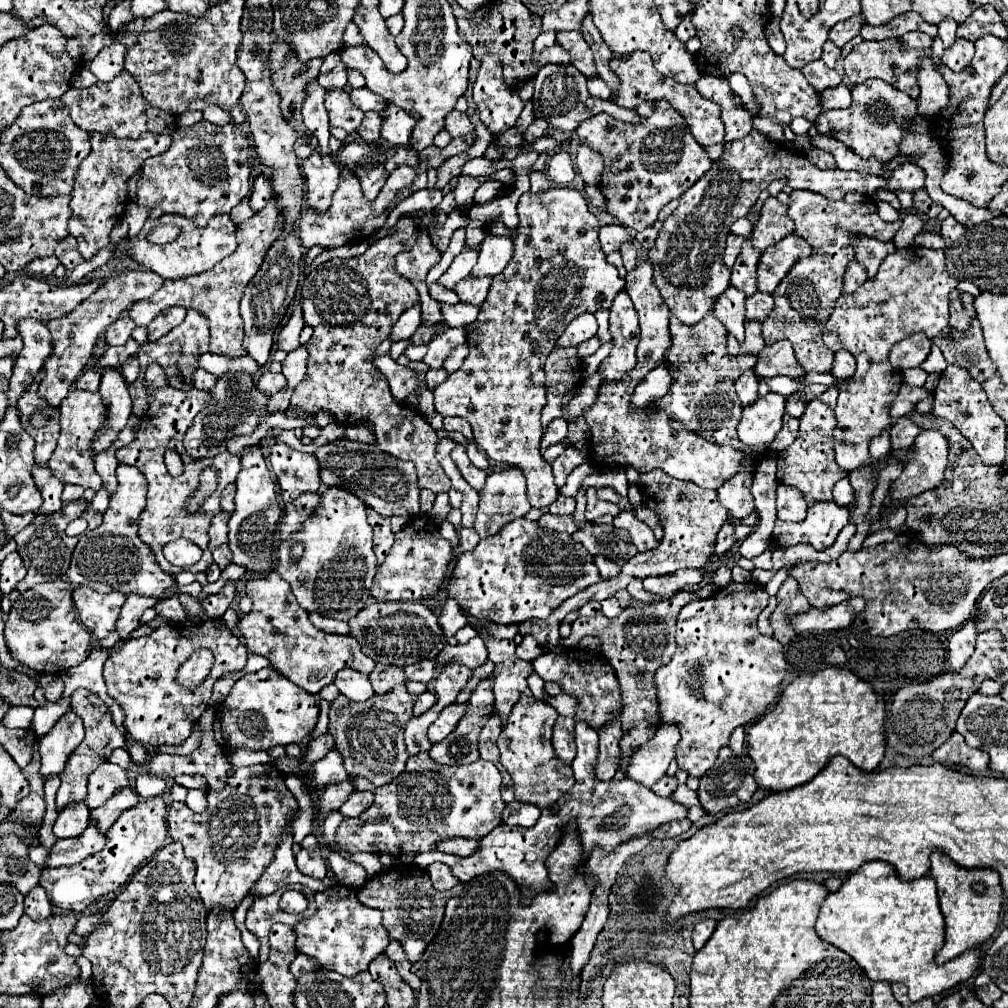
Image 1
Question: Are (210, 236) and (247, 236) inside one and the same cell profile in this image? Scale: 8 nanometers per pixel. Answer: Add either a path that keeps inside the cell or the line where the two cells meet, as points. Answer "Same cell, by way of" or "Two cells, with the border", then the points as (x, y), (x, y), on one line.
Two cells, with the border (165, 280), (199, 275), (213, 269), (220, 261), (229, 257), (237, 249), (237, 226)

